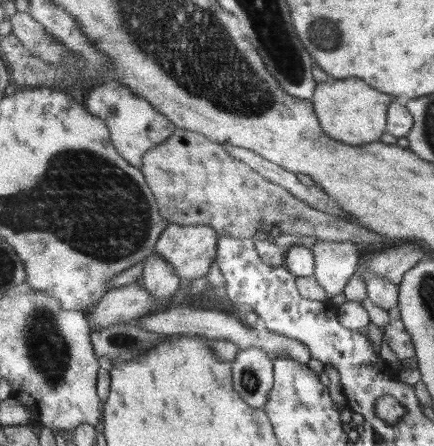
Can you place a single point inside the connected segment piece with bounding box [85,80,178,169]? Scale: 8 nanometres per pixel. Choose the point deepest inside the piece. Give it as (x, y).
(136, 126)

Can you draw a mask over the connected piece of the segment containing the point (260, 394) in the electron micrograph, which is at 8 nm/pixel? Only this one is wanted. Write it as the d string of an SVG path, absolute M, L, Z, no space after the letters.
M257 347L238 349L232 365L232 388L249 407L261 409L272 388L272 360Z

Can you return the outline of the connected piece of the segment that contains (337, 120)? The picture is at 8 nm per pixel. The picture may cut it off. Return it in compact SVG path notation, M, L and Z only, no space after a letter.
M357 78L329 79L328 82L317 83L311 98L321 130L330 139L358 148L379 141L386 132L386 110L392 100L394 97L390 94L379 92Z

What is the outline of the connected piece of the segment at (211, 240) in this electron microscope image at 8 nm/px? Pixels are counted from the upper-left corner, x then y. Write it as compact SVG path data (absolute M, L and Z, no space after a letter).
M169 222L155 253L168 260L185 283L205 277L216 256L216 231L209 225L185 226Z

